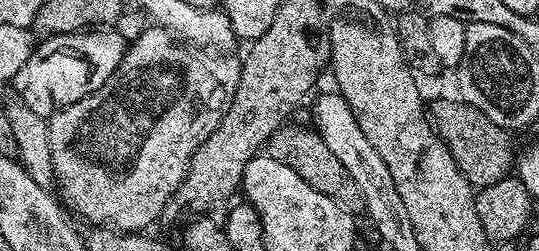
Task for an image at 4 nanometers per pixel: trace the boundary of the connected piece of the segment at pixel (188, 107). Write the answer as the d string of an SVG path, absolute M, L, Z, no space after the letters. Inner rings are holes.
M147 28L137 35L133 45L131 42L127 46L124 58L120 60L120 66L114 71L114 75L110 75L110 79L106 79L106 83L102 83L102 87L98 87L98 91L86 95L86 99L78 99L78 103L70 103L48 118L50 151L56 172L54 185L57 190L60 188L59 200L77 218L79 218L78 216L85 217L86 220L92 221L88 223L96 227L111 227L121 231L144 231L147 230L147 225L154 224L156 220L159 222L163 218L165 207L168 206L168 200L178 191L184 176L188 173L188 166L191 165L192 157L198 151L198 147L216 130L218 123L222 123L222 115L226 115L226 111L234 99L234 91L238 87L242 64L239 56L228 57L232 55L225 55L220 51L191 44L177 37L169 29Z

